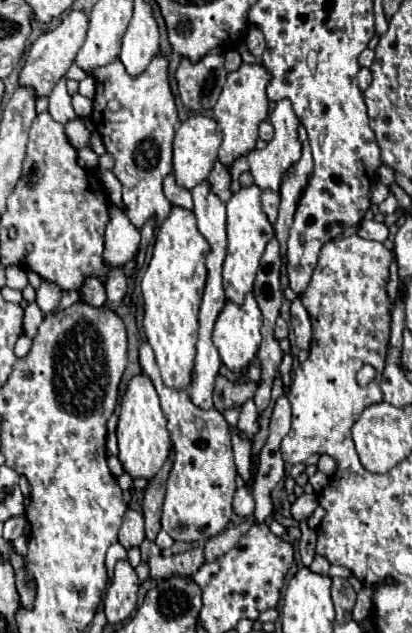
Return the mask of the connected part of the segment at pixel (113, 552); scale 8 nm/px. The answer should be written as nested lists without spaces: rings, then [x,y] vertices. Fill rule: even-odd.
[[[111,545],[107,549],[107,559],[105,559],[105,567],[107,567],[107,575],[109,579],[113,579],[113,567],[117,561],[127,559],[127,551],[123,549],[123,545]]]

